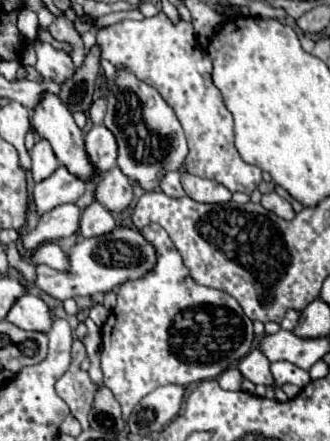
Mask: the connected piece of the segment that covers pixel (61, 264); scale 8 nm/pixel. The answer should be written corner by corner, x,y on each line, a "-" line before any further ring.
42,242
32,254
30,260
34,264
46,264
54,270
66,272
68,270
68,260
64,256
64,252
60,250
60,246
56,242

